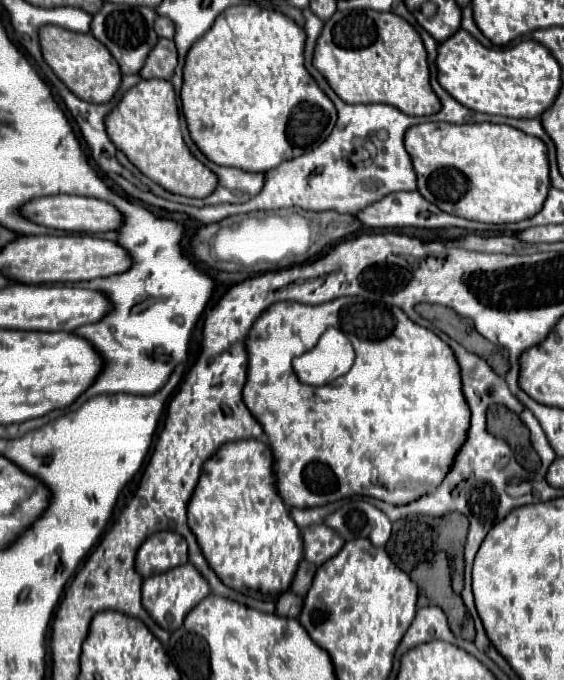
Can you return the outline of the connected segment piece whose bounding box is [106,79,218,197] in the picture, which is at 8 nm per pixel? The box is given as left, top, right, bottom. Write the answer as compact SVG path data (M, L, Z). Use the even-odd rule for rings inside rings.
M142 79L136 87L126 91L118 107L106 117L106 131L112 143L164 189L186 197L208 197L216 191L216 173L202 165L182 141L176 91L170 81Z

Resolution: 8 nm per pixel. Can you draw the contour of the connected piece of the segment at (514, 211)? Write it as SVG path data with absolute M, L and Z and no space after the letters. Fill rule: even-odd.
M420 123L408 129L404 143L418 173L418 191L452 215L482 223L518 223L534 217L548 197L548 147L510 125Z

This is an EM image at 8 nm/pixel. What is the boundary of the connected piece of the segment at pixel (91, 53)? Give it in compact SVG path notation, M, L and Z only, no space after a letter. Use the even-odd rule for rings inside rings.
M54 25L40 29L40 47L46 63L52 67L58 79L80 99L90 103L108 103L122 85L122 71L112 53L96 41L90 33L70 33Z

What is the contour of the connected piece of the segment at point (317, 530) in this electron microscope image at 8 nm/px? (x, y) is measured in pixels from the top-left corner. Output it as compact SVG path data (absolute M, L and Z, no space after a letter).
M324 523L304 529L302 539L304 539L304 559L314 565L326 563L328 559L332 559L332 555L336 555L344 547L344 539L340 539L340 535L336 535L336 531L332 531L332 527Z

